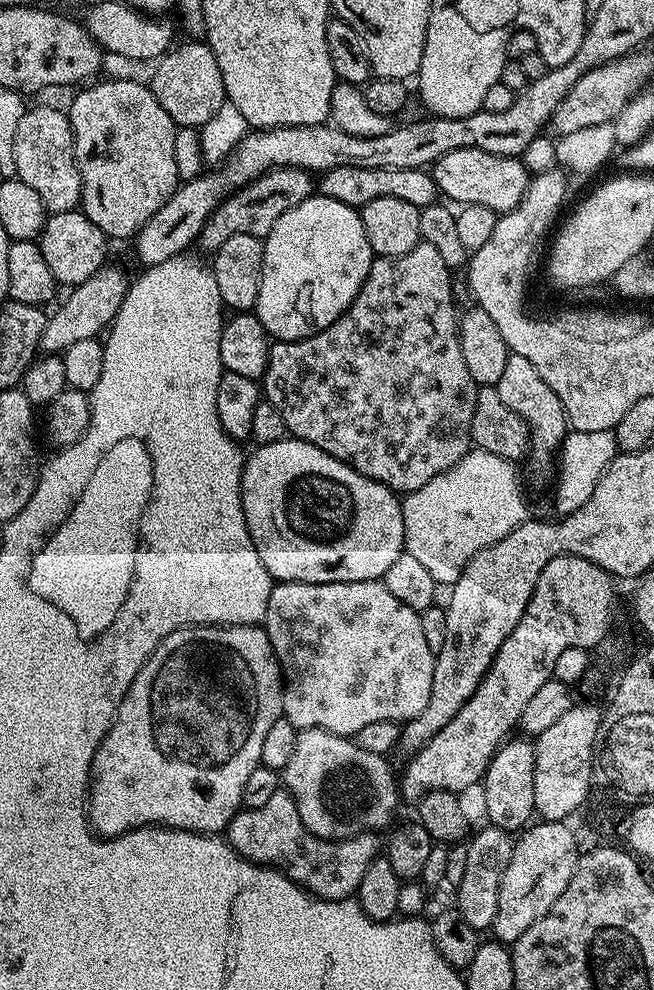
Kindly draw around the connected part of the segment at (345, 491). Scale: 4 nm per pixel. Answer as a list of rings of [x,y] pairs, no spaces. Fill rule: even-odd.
[[[285,438],[278,442],[261,444],[253,447],[253,452],[247,453],[244,461],[244,473],[240,483],[242,494],[242,510],[246,514],[246,526],[250,530],[250,538],[254,542],[254,550],[258,550],[258,558],[262,558],[262,566],[271,574],[273,581],[287,582],[289,584],[329,584],[330,582],[366,582],[367,580],[379,580],[398,562],[404,547],[404,509],[402,500],[392,489],[384,484],[374,482],[362,474],[358,474],[349,464],[344,464],[338,458],[318,450],[305,440]]]

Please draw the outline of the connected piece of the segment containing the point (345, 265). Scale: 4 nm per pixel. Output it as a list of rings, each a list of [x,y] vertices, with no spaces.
[[[313,194],[298,206],[286,210],[286,214],[282,214],[282,218],[278,218],[278,222],[274,222],[274,230],[270,230],[270,234],[263,237],[263,242],[264,265],[262,266],[262,286],[258,290],[258,302],[254,309],[254,315],[260,319],[262,326],[267,330],[269,337],[273,341],[301,340],[302,338],[310,338],[314,334],[326,330],[354,302],[354,298],[360,293],[362,286],[366,282],[368,271],[374,259],[370,242],[366,242],[366,230],[362,230],[362,218],[359,211],[346,206],[342,202],[338,202],[334,198],[326,198],[319,194]]]

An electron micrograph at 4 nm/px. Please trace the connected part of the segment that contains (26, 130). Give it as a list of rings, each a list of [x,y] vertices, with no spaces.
[[[29,107],[22,114],[22,122],[18,122],[18,131],[14,134],[15,179],[33,188],[49,213],[70,212],[80,204],[82,182],[74,154],[75,141],[67,111]]]

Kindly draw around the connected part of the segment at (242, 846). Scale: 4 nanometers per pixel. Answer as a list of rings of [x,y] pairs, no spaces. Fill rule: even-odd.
[[[286,790],[274,794],[274,798],[270,798],[270,802],[264,803],[263,806],[244,808],[237,812],[226,829],[226,839],[239,856],[246,857],[253,864],[266,864],[269,868],[276,868],[300,885],[305,892],[313,896],[321,896],[324,900],[347,900],[355,897],[366,870],[370,870],[370,862],[374,862],[381,851],[380,838],[379,835],[363,832],[351,836],[348,840],[323,840],[322,837],[306,830],[296,809],[294,798]]]

